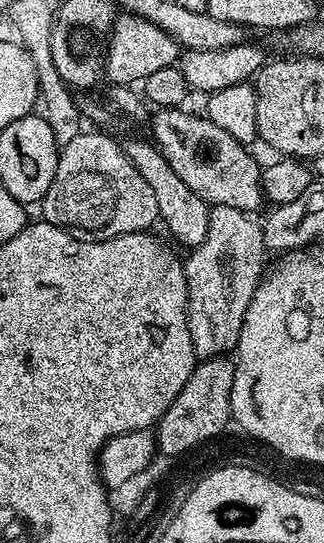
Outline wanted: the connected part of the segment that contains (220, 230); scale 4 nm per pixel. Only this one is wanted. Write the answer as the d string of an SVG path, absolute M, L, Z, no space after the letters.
M212 207L203 244L192 247L189 258L184 259L189 289L189 331L198 359L225 356L237 349L247 304L251 304L251 296L267 269L265 228L253 218L256 217L248 210Z

